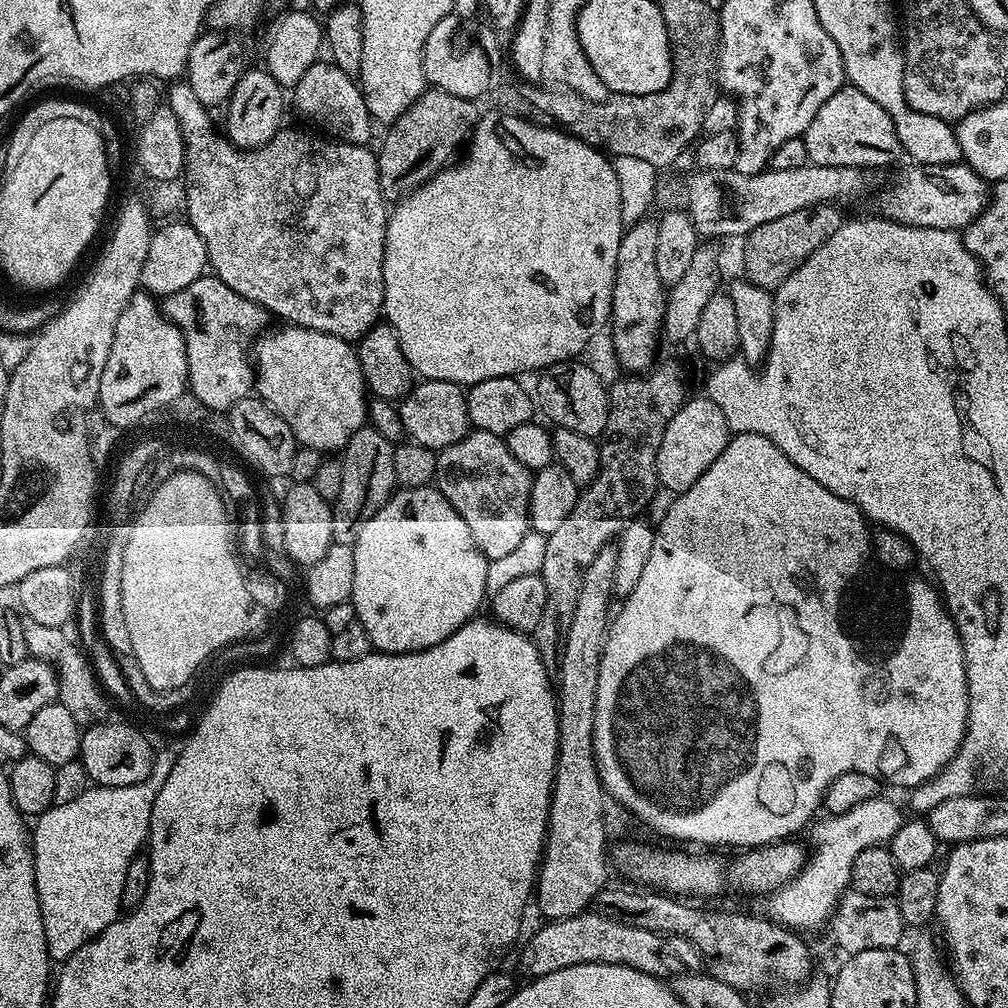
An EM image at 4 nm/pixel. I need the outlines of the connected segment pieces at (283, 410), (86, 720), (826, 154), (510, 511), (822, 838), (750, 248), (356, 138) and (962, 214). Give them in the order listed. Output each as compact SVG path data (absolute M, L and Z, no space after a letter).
M280 326L273 336L264 334L254 344L254 388L259 399L265 400L290 426L296 435L297 445L313 448L322 454L339 453L350 442L359 428L365 427L368 418L369 397L362 366L356 357L355 347L334 334L309 328Z
M21 615L20 621L22 630L26 633L29 653L35 659L46 662L56 669L56 680L60 684L59 703L64 704L66 710L70 710L70 714L74 714L74 718L82 726L107 721L109 697L101 687L89 657L84 657L85 653L76 644L77 649L68 641L67 631L64 628L42 626L42 622L34 622L34 618L25 615Z
M851 86L838 89L834 95L826 98L826 102L822 102L818 114L814 114L814 122L810 122L802 139L809 161L818 166L858 166L859 168L879 170L883 164L901 159L902 156L898 134L894 130L894 122L890 118L890 114L886 114L886 110L882 110L882 106L878 106L878 102L874 102L874 98L866 98L866 94L862 94L862 90Z
M469 431L454 446L439 449L436 457L435 487L462 514L470 534L488 561L502 558L514 550L530 530L528 499L533 473L514 454L510 454L505 437L489 432Z
M880 794L854 806L854 810L846 810L846 814L828 816L821 824L813 823L810 833L816 845L812 850L810 848L810 855L801 872L767 897L767 915L785 928L804 934L808 934L811 928L820 928L823 924L825 927L836 913L838 902L849 891L854 858L862 850L887 845L900 823L902 815L899 806L892 800L883 800Z
M835 203L810 206L806 210L794 210L794 214L785 214L783 218L774 218L774 222L762 222L748 233L744 244L743 275L750 282L769 290L780 287L786 278L814 250L818 250L846 222L846 216L839 212Z
M321 58L317 60L302 78L298 78L296 87L291 89L290 100L296 103L296 108L321 133L350 144L367 145L372 136L374 121L368 112L364 94L359 83L353 77L347 76L338 66Z
M961 162L950 166L908 166L880 196L881 217L906 226L934 230L963 230L980 217L990 199L989 181Z

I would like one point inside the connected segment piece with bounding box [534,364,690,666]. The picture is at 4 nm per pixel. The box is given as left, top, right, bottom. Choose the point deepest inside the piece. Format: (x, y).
(639, 408)

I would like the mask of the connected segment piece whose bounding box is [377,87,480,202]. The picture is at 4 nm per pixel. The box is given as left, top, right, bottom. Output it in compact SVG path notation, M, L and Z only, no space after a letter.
M431 87L389 125L390 131L378 148L379 182L385 199L396 202L432 179L450 161L452 150L475 129L480 117L478 104Z

